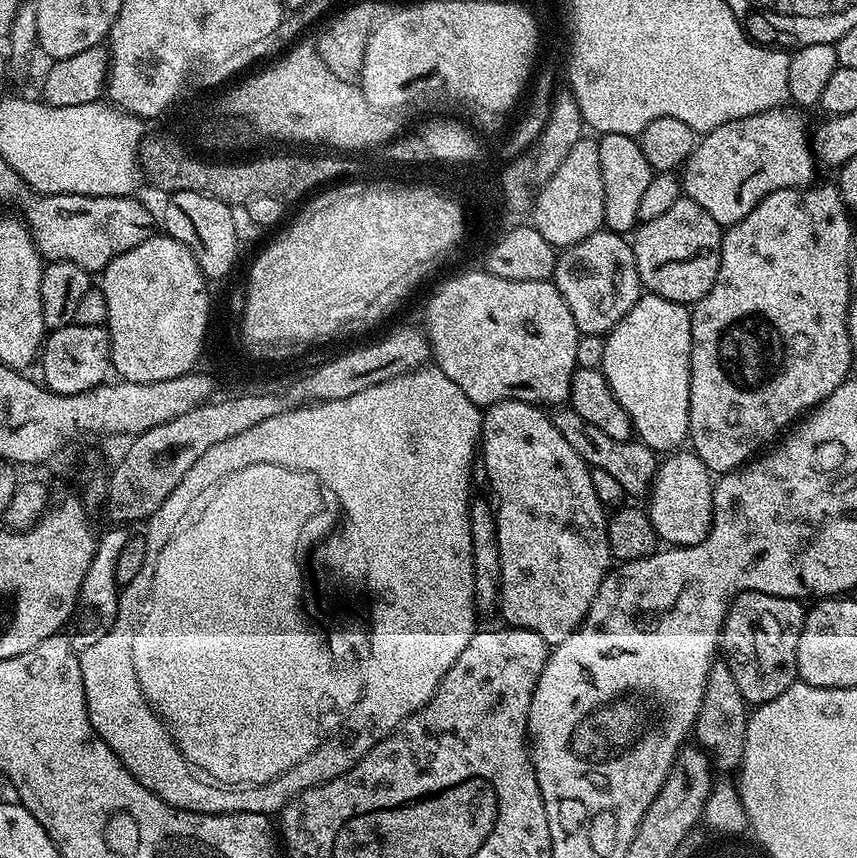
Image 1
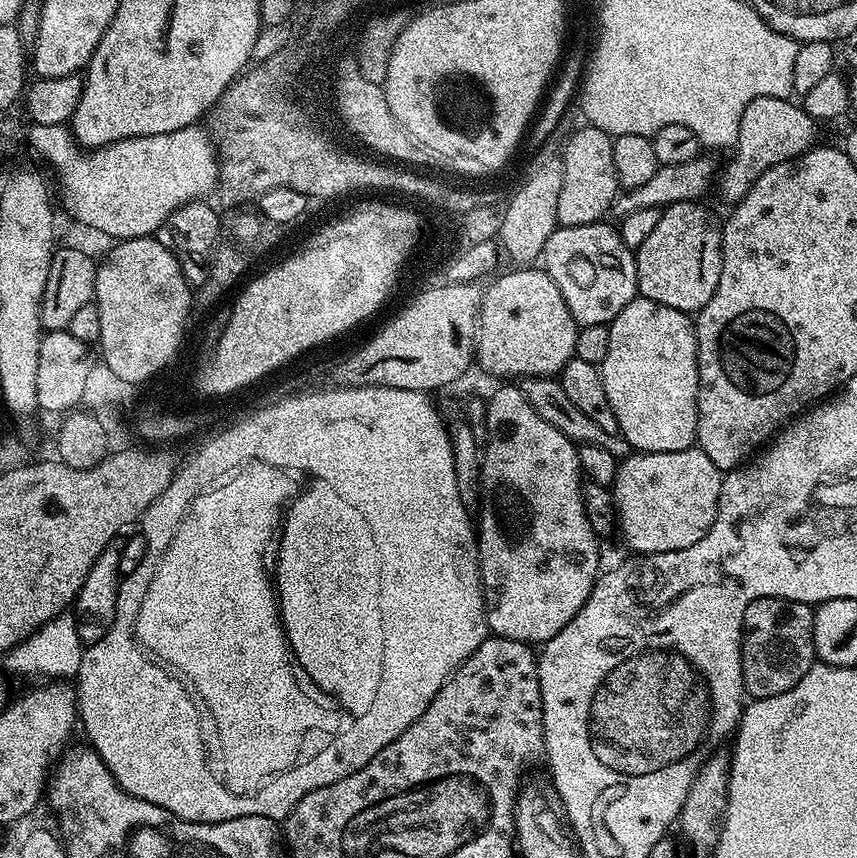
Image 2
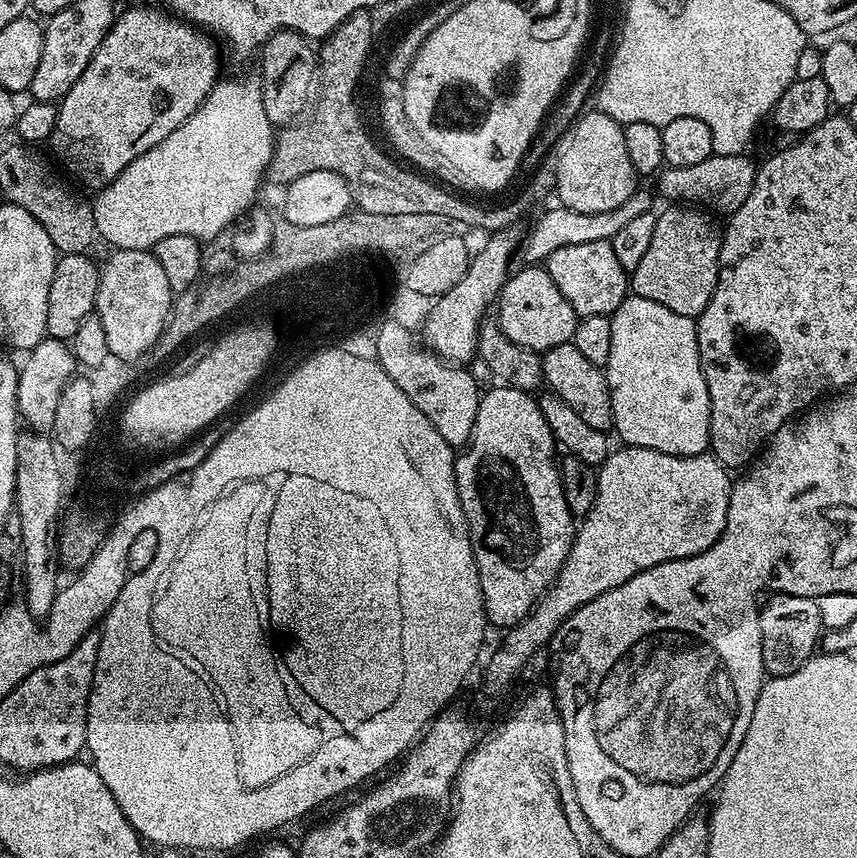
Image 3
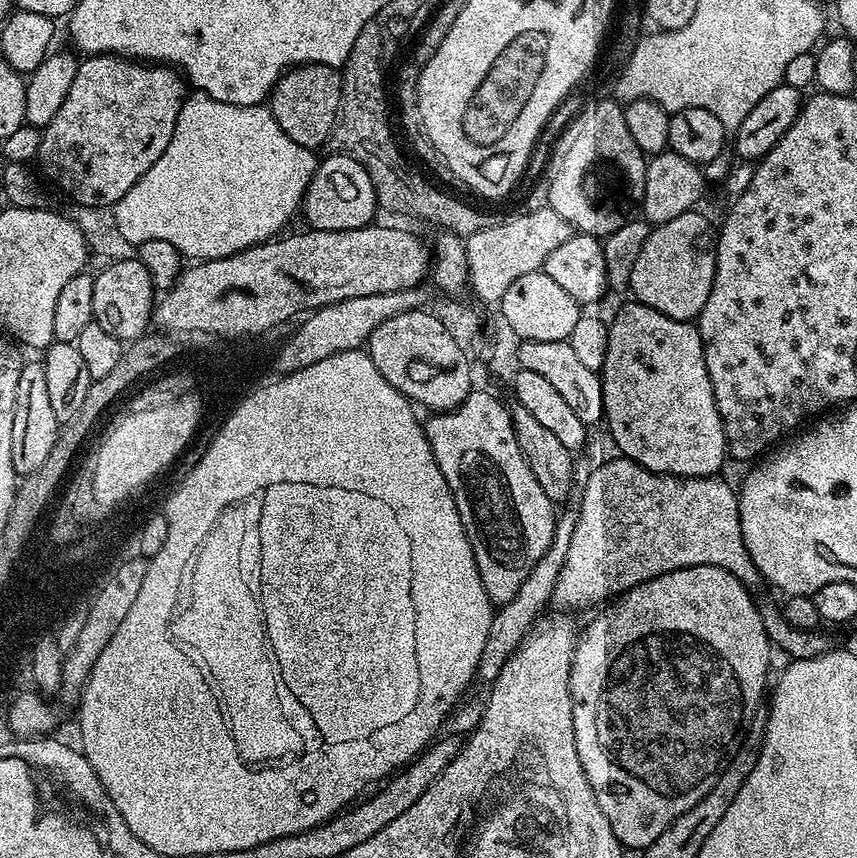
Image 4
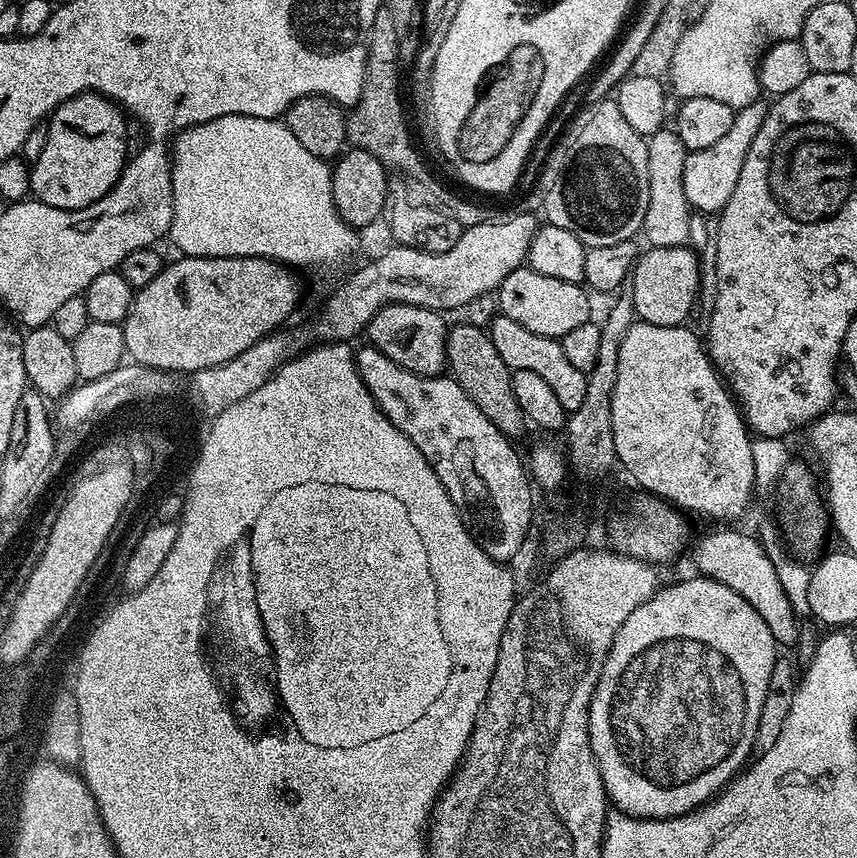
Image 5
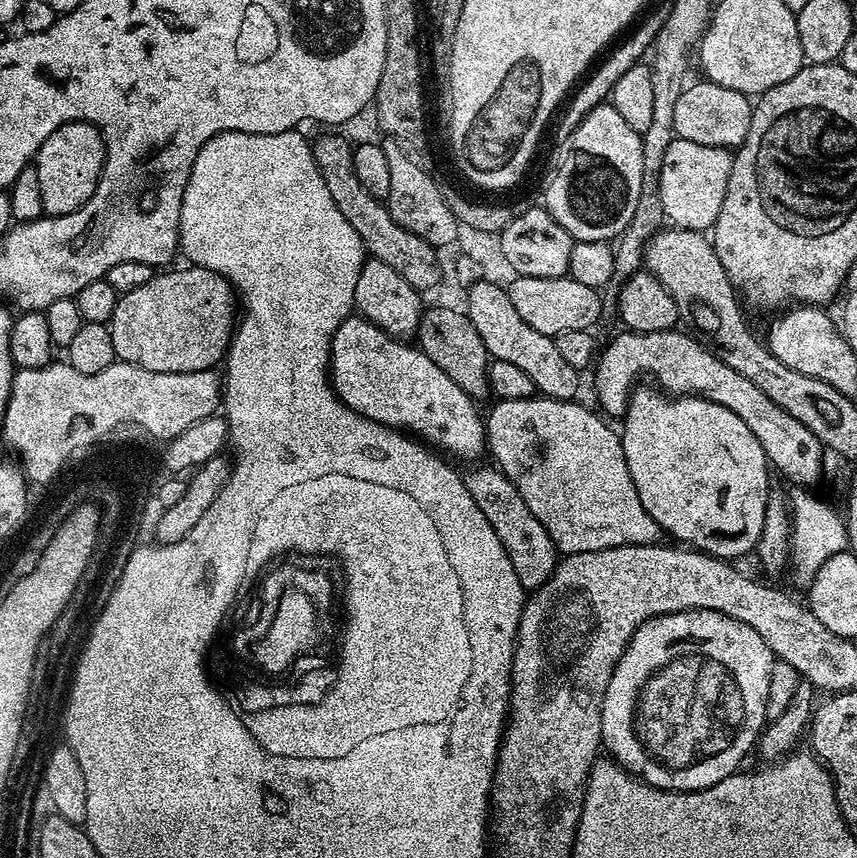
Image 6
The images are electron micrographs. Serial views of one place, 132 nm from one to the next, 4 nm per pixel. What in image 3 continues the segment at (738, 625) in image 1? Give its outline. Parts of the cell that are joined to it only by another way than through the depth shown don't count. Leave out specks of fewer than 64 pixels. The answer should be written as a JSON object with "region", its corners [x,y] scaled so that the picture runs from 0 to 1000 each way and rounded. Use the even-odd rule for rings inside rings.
{"region":[[[901,692],[895,696],[897,699],[890,700],[887,714],[887,738],[889,739],[889,772],[891,773],[893,784],[897,789],[916,788],[926,786],[942,769],[947,768],[958,749],[959,716],[954,716],[956,698],[946,695],[917,695],[914,692]]]}

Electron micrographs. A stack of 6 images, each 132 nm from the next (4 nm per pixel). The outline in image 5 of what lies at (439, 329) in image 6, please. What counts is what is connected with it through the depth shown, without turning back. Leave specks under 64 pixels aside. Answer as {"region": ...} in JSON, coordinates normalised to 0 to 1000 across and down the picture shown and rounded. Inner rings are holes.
{"region":[[[538,375],[522,383],[523,397],[520,399],[520,413],[523,414],[522,432],[527,442],[544,455],[544,464],[586,501],[586,506],[594,510],[603,510],[611,503],[614,486],[609,473],[604,473],[604,464],[600,464],[600,450],[597,449],[596,429],[586,422],[576,399],[571,394],[568,386],[545,375]]]}

